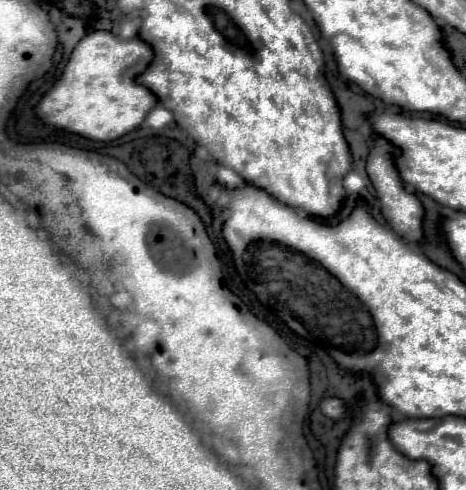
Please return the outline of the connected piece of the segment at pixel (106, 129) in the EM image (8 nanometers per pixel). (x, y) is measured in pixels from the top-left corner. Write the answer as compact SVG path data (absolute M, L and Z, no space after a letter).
M90 32L76 44L60 78L34 106L34 118L40 124L74 132L90 140L116 140L140 126L158 102L146 86L134 82L134 76L140 74L150 60L152 48L140 38L118 40L110 32Z

